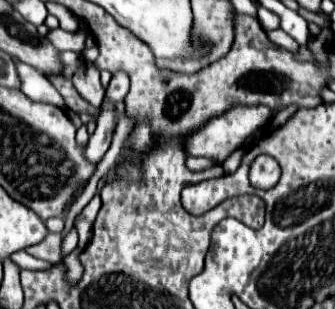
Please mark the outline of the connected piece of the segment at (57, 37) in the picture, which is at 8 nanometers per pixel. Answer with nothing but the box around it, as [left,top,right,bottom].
[48,27,86,51]

